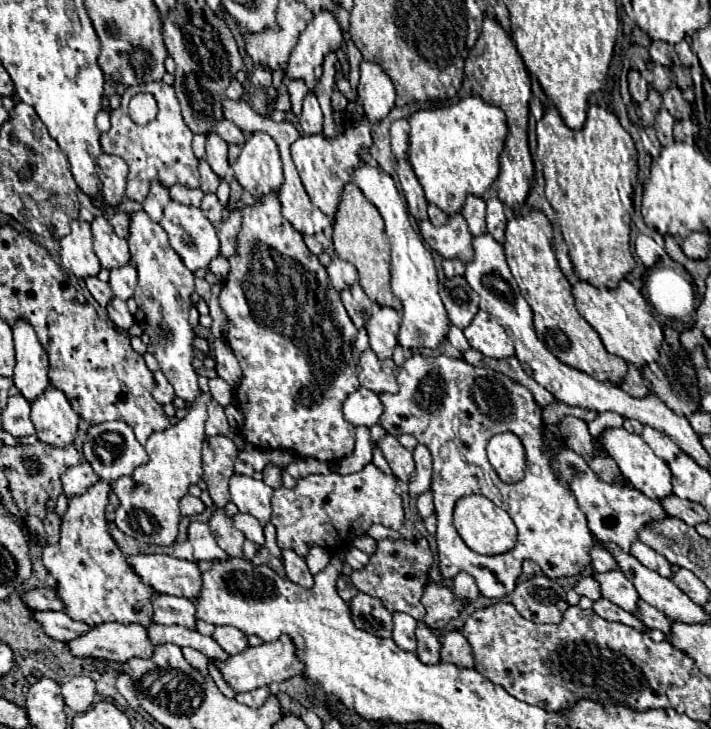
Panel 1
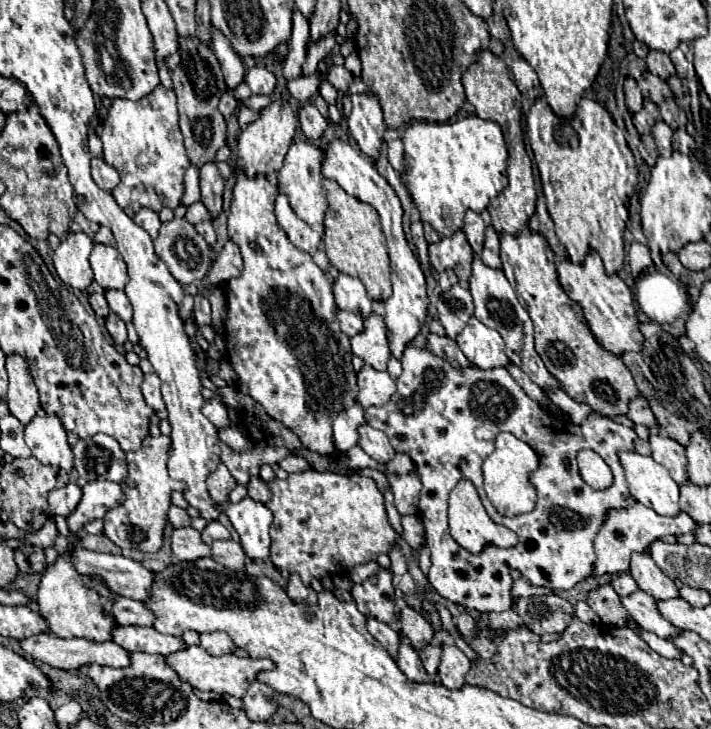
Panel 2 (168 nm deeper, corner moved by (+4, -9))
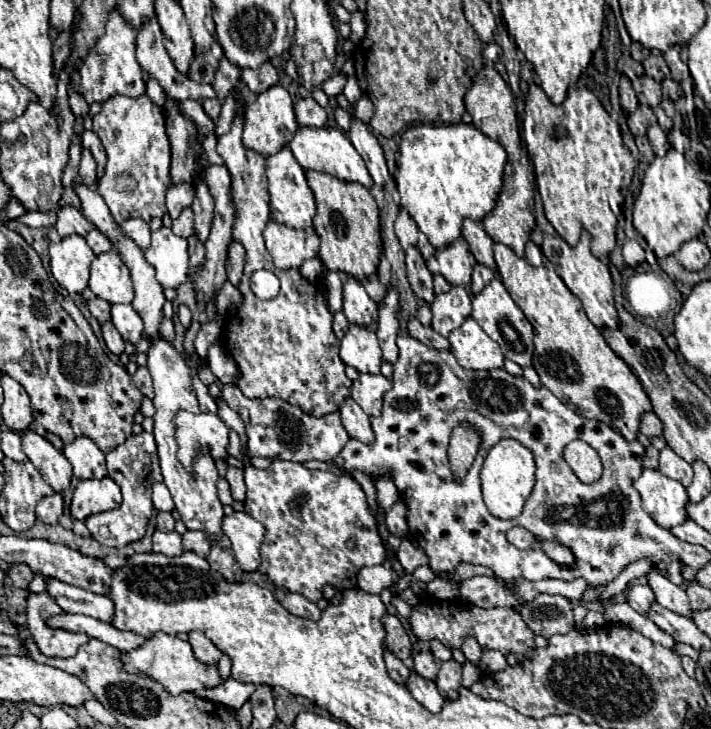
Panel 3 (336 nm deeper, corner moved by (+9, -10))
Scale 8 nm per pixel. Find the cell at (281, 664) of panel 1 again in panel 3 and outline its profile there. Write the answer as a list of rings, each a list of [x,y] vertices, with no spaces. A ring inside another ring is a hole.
[[[157,632],[153,638],[147,640],[147,644],[143,644],[143,648],[125,652],[121,660],[123,660],[125,670],[135,672],[135,674],[151,676],[153,680],[163,684],[171,692],[171,696],[177,696],[181,692],[197,692],[197,690],[203,690],[203,688],[215,688],[215,686],[225,682],[219,676],[217,666],[205,664],[205,662],[195,658],[189,642],[185,642],[177,636],[169,636],[165,632]]]

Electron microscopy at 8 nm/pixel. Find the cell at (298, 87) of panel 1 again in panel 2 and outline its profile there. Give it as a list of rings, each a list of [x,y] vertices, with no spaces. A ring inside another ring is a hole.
[[[328,33],[326,37],[320,37],[320,39],[312,41],[312,45],[308,49],[308,59],[304,63],[304,75],[312,75],[316,71],[318,61],[324,59],[332,51],[334,43],[336,43],[336,33]]]

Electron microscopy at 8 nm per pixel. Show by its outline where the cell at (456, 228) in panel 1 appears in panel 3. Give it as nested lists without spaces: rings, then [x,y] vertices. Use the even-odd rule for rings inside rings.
[[[457,238],[427,260],[429,272],[445,276],[451,286],[469,286],[473,264],[475,258],[469,252],[469,244],[465,238]]]

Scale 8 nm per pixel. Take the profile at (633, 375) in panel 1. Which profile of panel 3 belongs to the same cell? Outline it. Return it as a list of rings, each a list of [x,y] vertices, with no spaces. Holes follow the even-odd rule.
[[[649,410],[641,416],[641,424],[639,424],[639,430],[645,434],[645,436],[661,436],[661,424],[659,424],[659,418]]]

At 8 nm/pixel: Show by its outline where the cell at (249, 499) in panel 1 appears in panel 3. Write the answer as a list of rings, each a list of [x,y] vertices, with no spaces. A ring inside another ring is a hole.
[[[233,512],[229,516],[223,516],[221,528],[223,534],[231,540],[231,550],[239,566],[245,572],[257,570],[261,564],[259,546],[265,534],[265,526],[247,512]]]

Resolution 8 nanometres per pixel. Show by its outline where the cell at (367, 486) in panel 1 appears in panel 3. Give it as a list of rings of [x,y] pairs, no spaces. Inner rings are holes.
[[[275,460],[267,470],[253,466],[245,468],[245,512],[265,526],[265,538],[261,544],[259,570],[269,576],[277,586],[285,586],[289,592],[303,594],[307,600],[317,602],[323,594],[323,586],[331,584],[337,590],[357,588],[355,576],[361,566],[375,566],[387,558],[383,542],[377,532],[375,516],[367,504],[367,496],[351,476],[337,476],[327,470],[309,470],[301,464]]]

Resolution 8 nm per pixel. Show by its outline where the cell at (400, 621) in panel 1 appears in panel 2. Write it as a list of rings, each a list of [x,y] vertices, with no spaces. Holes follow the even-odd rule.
[[[402,637],[402,641],[400,641],[400,653],[398,653],[396,665],[400,667],[400,671],[402,671],[408,679],[412,679],[412,681],[416,681],[416,683],[432,683],[432,677],[428,677],[428,673],[424,671],[418,653],[412,649],[410,641],[404,639],[404,637]]]

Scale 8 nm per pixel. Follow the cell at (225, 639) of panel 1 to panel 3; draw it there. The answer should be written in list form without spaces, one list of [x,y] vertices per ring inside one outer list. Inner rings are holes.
[[[191,632],[189,634],[189,644],[193,646],[195,656],[199,660],[207,662],[207,664],[217,664],[219,658],[223,656],[223,652],[203,632]]]

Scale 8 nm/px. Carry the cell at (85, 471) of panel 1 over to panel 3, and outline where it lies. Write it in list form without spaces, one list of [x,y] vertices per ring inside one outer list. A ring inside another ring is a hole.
[[[61,494],[45,496],[43,500],[39,500],[35,514],[37,514],[37,520],[45,524],[57,524],[63,514],[63,496]]]

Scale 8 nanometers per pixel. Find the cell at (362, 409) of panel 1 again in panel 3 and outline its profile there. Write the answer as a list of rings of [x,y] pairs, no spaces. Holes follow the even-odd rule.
[[[223,384],[221,394],[225,402],[245,422],[245,430],[249,438],[249,444],[247,444],[249,456],[267,456],[271,460],[281,458],[289,462],[307,462],[307,460],[331,462],[343,450],[343,444],[349,442],[349,434],[341,424],[339,412],[327,414],[323,418],[313,418],[279,398],[251,400],[243,396],[243,392],[235,384]]]

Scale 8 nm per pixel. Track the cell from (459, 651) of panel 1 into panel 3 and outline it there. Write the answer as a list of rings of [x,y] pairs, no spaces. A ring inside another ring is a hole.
[[[457,660],[441,662],[435,684],[437,684],[439,692],[443,692],[443,698],[455,700],[457,698],[457,690],[461,686],[461,664]]]

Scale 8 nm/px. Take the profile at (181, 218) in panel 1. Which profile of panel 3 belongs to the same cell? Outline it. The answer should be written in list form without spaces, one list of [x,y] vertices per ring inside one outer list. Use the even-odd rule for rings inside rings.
[[[163,226],[153,232],[145,260],[155,266],[157,280],[163,288],[177,288],[189,278],[187,238],[175,236],[171,228]]]

